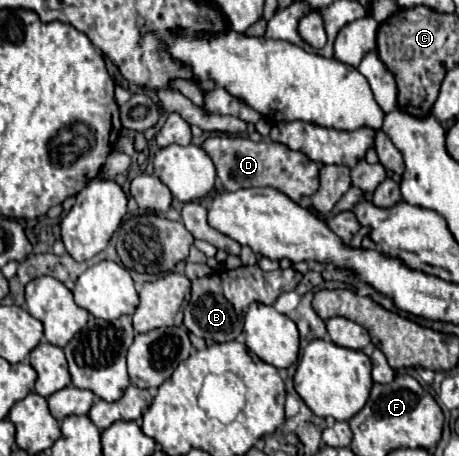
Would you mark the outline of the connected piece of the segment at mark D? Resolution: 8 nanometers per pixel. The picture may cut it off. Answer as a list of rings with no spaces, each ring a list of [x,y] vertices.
[[[214,136],[208,138],[202,144],[202,148],[212,158],[216,166],[216,174],[228,192],[236,192],[240,188],[270,186],[298,202],[302,196],[312,196],[320,186],[320,164],[312,162],[302,152],[290,150],[280,142],[272,142],[272,140],[252,142],[246,136],[236,136],[236,138]]]

